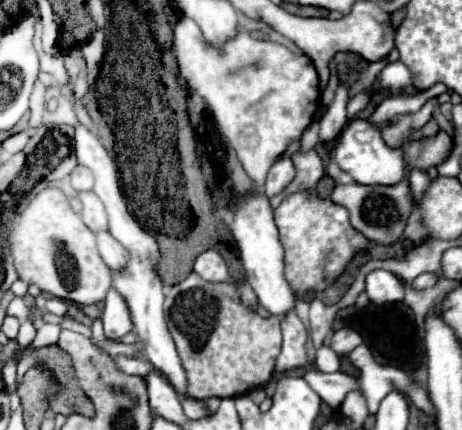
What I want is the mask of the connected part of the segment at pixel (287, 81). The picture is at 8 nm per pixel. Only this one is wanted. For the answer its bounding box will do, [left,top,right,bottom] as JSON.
[173,17,321,187]

